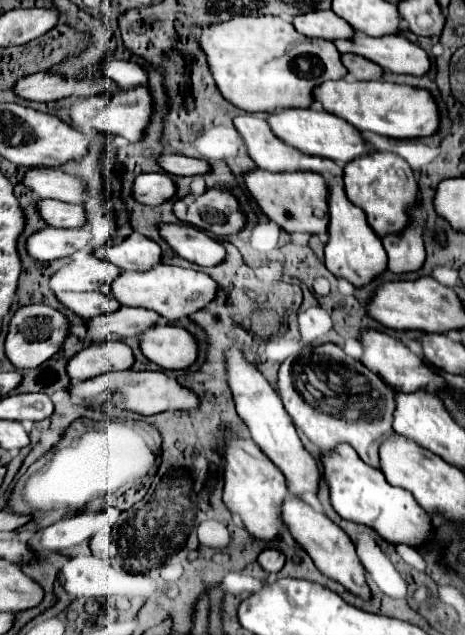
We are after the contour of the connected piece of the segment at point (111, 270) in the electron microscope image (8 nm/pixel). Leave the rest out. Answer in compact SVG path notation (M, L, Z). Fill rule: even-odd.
M85 257L75 259L71 265L65 265L55 275L51 275L53 291L97 291L103 285L111 285L119 277L121 269L107 259Z

